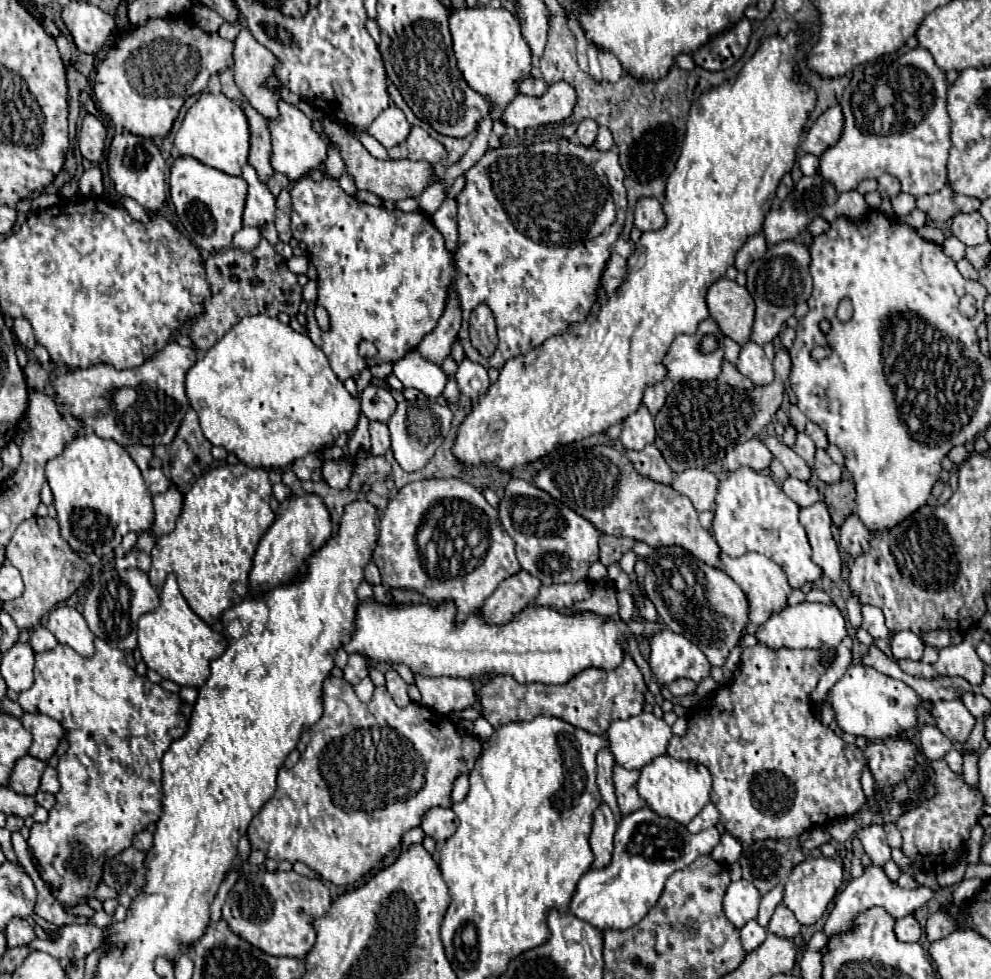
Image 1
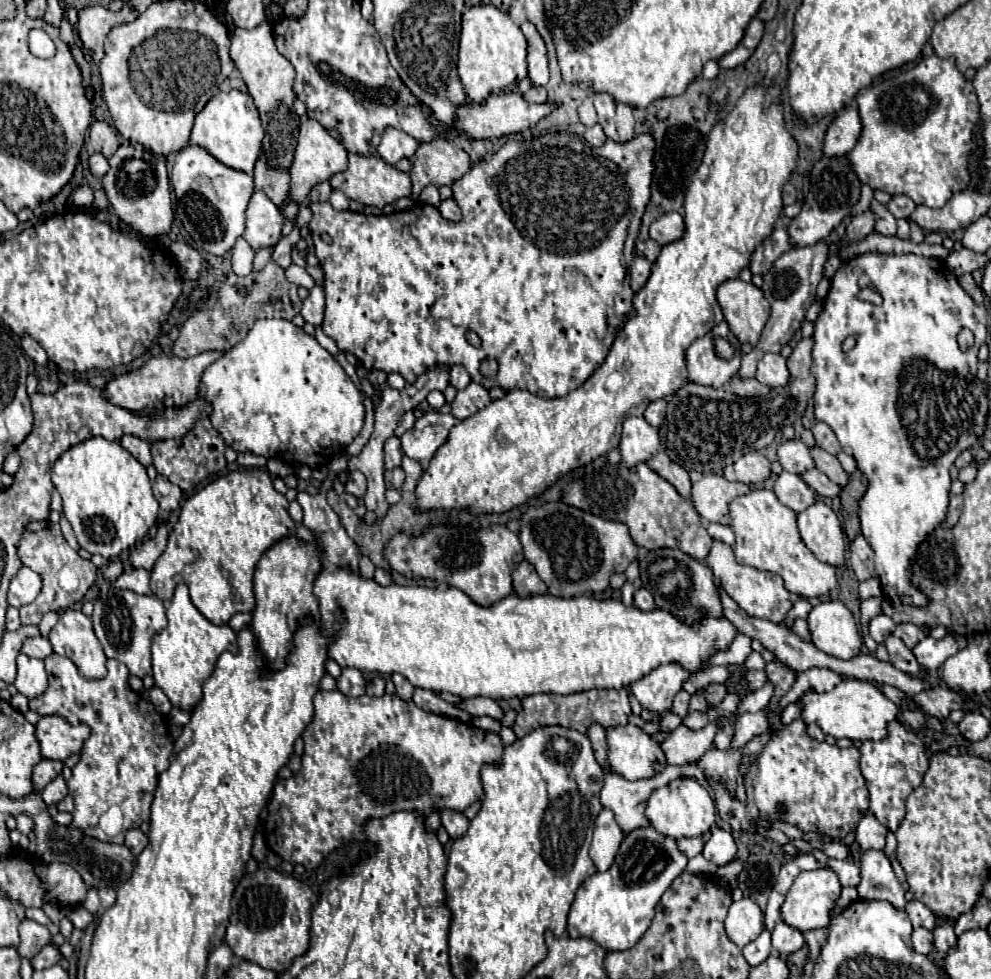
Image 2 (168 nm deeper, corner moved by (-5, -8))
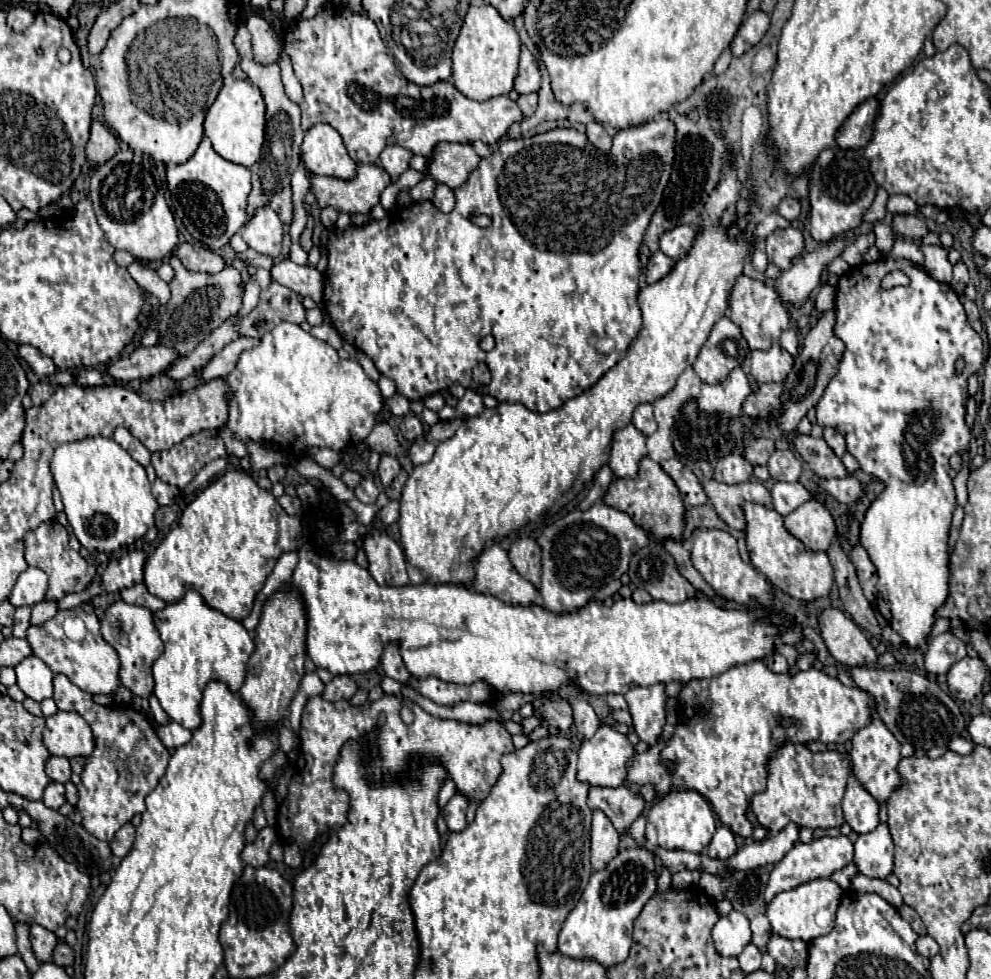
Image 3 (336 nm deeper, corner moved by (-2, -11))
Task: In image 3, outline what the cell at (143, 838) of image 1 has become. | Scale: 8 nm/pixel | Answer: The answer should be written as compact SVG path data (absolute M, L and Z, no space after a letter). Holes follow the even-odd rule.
M127 822L127 824L123 824L123 826L115 832L113 840L109 842L111 852L113 852L115 856L123 858L123 856L131 850L133 840L135 840L135 828L133 828L133 824L131 824L131 822Z

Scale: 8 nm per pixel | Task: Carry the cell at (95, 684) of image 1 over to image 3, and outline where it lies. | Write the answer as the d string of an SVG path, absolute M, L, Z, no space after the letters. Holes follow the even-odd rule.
M57 674L53 684L53 700L57 708L79 712L95 734L97 746L81 774L77 810L83 814L85 830L95 838L109 842L123 824L145 810L145 796L151 794L151 790L155 790L163 778L169 762L169 752L157 738L155 728L145 714L139 714L133 708L113 710L99 706L91 700L91 694L79 690L63 674ZM113 754L117 754L117 762L113 760Z

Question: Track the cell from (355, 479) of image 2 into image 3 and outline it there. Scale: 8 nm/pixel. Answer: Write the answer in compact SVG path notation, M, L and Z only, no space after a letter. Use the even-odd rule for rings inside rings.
M363 478L361 484L355 488L355 496L365 504L375 504L379 496L379 484L373 478Z

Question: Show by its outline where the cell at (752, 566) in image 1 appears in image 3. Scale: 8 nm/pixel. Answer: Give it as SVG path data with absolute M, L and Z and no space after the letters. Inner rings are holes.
M707 528L707 530L695 530L693 532L693 550L691 550L691 562L697 568L697 572L705 578L705 582L727 600L733 600L737 604L747 604L751 598L757 598L761 604L771 606L771 584L751 566L745 564L737 550L737 540L719 528Z

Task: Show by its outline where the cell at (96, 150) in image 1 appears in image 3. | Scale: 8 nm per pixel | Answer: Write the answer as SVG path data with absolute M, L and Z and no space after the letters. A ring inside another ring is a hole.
M95 120L91 124L91 138L89 138L87 148L85 148L87 160L103 164L109 158L113 158L117 150L119 150L119 140L113 136L113 132L105 124Z

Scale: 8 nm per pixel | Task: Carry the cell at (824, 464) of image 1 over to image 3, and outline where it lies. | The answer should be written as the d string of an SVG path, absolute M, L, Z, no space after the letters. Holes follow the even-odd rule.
M799 434L793 440L797 452L801 454L801 458L809 464L809 468L821 476L821 478L845 478L847 470L841 462L841 458L837 458L833 454L833 450L827 446L827 442L823 438L813 438L813 436L805 436Z

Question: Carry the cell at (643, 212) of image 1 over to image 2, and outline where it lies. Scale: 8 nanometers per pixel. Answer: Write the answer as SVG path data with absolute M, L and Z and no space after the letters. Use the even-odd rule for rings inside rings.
M666 213L650 225L650 239L658 241L660 245L680 239L682 233L684 233L684 219L678 213Z

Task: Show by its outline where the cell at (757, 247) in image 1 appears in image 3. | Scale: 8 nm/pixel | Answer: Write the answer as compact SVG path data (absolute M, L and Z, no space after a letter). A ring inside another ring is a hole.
M777 228L767 236L765 248L769 262L777 264L781 270L787 270L787 266L791 266L791 262L803 252L805 240L797 228Z

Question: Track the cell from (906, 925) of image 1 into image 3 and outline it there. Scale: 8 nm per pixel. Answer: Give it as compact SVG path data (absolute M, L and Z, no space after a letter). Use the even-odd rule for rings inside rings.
M921 936L917 940L917 952L925 958L933 958L939 952L939 944L931 936Z

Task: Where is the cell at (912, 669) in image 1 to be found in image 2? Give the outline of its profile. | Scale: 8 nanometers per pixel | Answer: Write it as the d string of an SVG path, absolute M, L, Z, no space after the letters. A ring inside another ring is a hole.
M888 635L888 637L886 637L886 649L888 649L888 653L890 653L890 663L892 663L896 669L900 669L900 671L904 671L904 673L908 673L908 675L912 675L912 677L918 677L918 675L920 675L922 669L920 669L916 657L912 655L910 649L906 649L906 645L904 645L898 637Z

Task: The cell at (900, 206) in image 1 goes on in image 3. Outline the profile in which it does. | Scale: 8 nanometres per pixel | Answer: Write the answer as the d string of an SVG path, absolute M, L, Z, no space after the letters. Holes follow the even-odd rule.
M921 246L923 254L925 254L925 270L927 274L931 274L931 278L939 280L939 282L951 282L951 274L953 274L953 266L947 258L947 248L943 246Z

